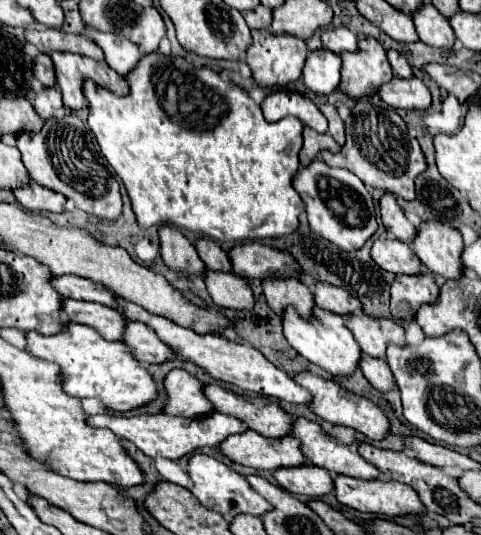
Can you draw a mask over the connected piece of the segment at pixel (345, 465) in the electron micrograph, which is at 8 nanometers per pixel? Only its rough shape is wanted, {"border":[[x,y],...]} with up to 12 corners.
{"border":[[295,417],[291,431],[309,463],[359,479],[379,471],[317,423]]}

